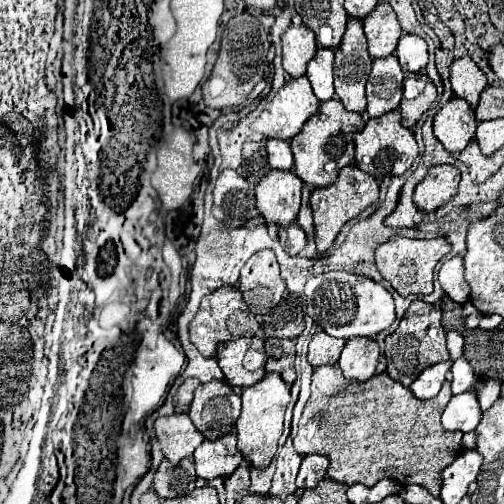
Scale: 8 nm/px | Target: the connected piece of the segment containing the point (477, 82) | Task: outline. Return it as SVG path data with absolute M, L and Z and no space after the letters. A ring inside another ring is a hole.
M461 56L451 64L451 86L455 96L477 108L479 94L485 90L487 78L469 56Z

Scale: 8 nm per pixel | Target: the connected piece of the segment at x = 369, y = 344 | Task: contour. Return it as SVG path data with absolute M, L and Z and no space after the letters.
M351 338L347 340L337 364L347 380L365 382L375 374L377 360L379 360L379 344L375 340Z

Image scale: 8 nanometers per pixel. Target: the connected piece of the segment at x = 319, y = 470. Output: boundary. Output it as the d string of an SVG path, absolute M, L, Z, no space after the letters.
M305 456L297 474L297 488L313 490L327 476L329 460L323 456Z

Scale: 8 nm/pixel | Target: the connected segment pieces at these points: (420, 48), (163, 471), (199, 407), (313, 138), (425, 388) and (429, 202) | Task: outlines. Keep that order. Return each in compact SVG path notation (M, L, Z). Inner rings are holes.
M405 34L397 44L395 56L405 72L421 72L427 66L427 42L421 36Z
M185 458L177 466L173 466L169 460L163 460L155 472L153 490L161 500L177 498L191 492L195 488L195 480L197 474L193 466L193 458Z
M211 380L195 390L189 418L207 440L219 440L235 432L241 410L241 394L225 380Z
M339 100L321 102L319 112L313 118L309 118L303 130L291 140L297 176L305 184L311 184L313 188L331 186L337 180L339 170L353 162L353 154L355 154L353 136L363 128L365 128L365 122L361 114L347 112Z
M441 362L435 366L427 366L419 378L409 386L417 398L433 398L445 380L445 372L451 368L451 362Z
M439 164L429 170L425 180L415 188L413 202L423 212L433 212L447 204L459 186L459 170L449 164Z

